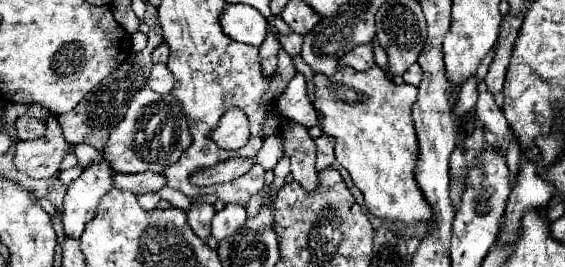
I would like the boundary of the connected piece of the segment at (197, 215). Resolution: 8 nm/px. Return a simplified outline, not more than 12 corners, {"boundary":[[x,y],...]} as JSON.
{"boundary":[[192,203],[188,223],[202,241],[210,237],[214,207]]}

